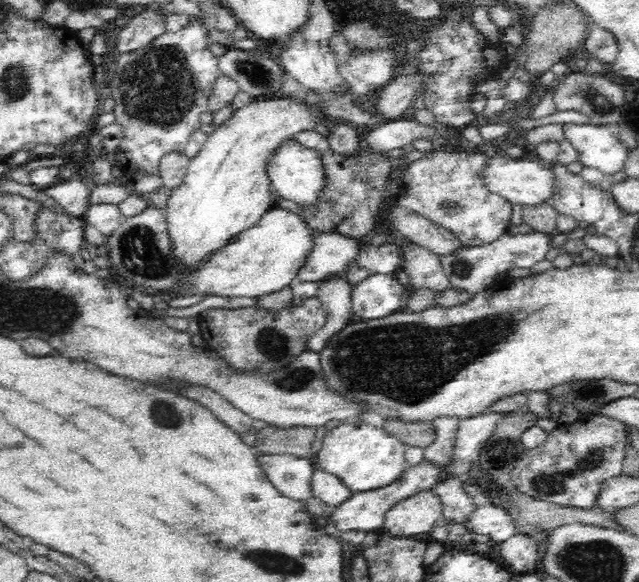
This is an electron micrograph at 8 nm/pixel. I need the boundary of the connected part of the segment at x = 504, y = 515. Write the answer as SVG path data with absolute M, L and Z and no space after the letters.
M485 502L483 506L477 506L469 518L463 522L465 530L469 534L481 534L489 536L491 544L501 544L513 536L517 536L517 528L509 512L505 512L501 506L495 506L491 502Z

